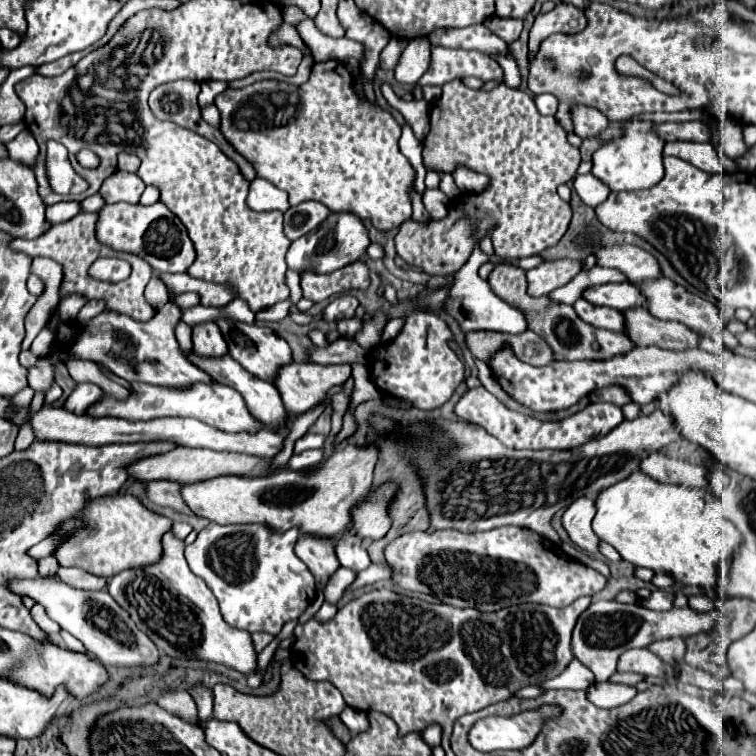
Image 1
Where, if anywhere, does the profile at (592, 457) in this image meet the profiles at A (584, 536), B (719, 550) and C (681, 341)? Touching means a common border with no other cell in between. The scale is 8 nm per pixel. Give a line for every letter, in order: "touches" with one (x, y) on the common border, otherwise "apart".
A: touches (579, 498)
B: touches (616, 481)
C: apart

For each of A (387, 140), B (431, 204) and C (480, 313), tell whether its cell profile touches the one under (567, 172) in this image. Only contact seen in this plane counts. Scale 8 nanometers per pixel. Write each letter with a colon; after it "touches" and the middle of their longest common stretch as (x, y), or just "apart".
A: touches (403, 222)
B: touches (445, 216)
C: touches (468, 257)

